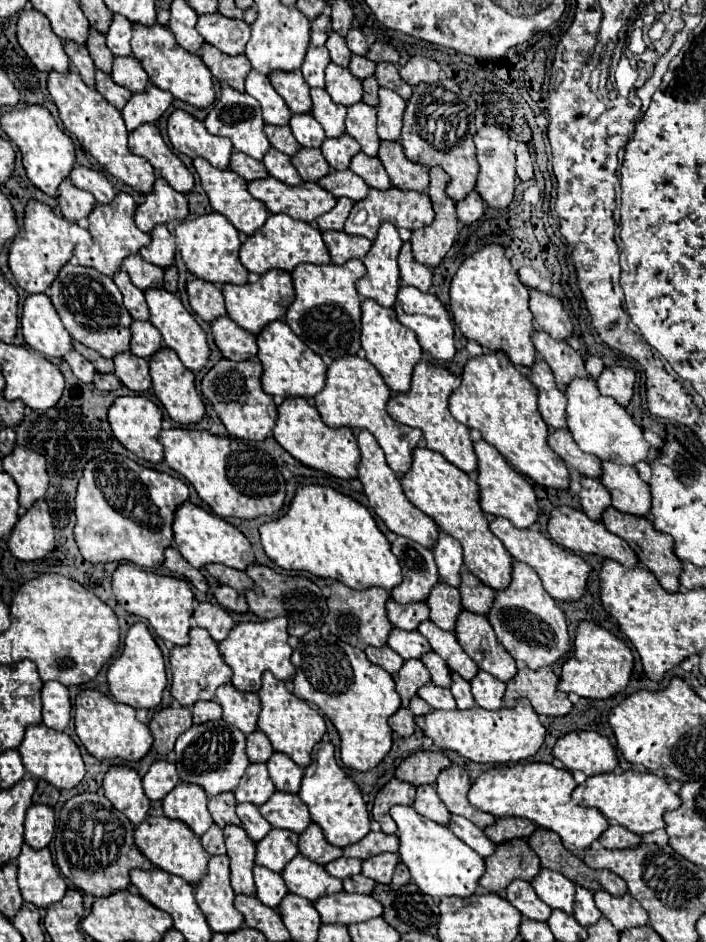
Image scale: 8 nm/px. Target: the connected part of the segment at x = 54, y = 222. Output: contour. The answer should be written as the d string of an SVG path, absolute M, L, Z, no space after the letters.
M31 200L25 210L25 234L11 242L9 268L17 284L29 294L43 294L59 274L59 268L73 258L73 248L79 242L89 242L89 232L77 224L67 222L61 214L53 212L47 204Z

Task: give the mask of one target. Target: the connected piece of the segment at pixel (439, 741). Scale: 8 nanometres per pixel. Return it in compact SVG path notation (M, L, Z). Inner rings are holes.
M519 700L515 708L501 708L495 712L481 706L449 712L433 710L431 714L417 716L415 724L433 740L437 748L455 750L463 758L479 764L509 764L527 760L541 748L545 740L545 728L527 700Z

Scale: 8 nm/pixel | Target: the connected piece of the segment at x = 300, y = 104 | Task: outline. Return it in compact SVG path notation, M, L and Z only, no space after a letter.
M301 70L283 74L283 72L273 72L269 76L273 88L277 94L287 102L293 114L309 114L311 112L311 96L309 96L309 84L303 80Z

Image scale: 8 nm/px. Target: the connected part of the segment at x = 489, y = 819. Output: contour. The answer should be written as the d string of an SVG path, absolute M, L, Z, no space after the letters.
M451 764L447 770L443 770L437 778L437 794L439 794L441 802L447 806L447 810L451 814L471 820L475 826L479 826L483 830L483 828L491 826L495 822L495 818L487 812L473 808L467 802L469 788L471 788L471 782L469 782L467 772L455 764Z

